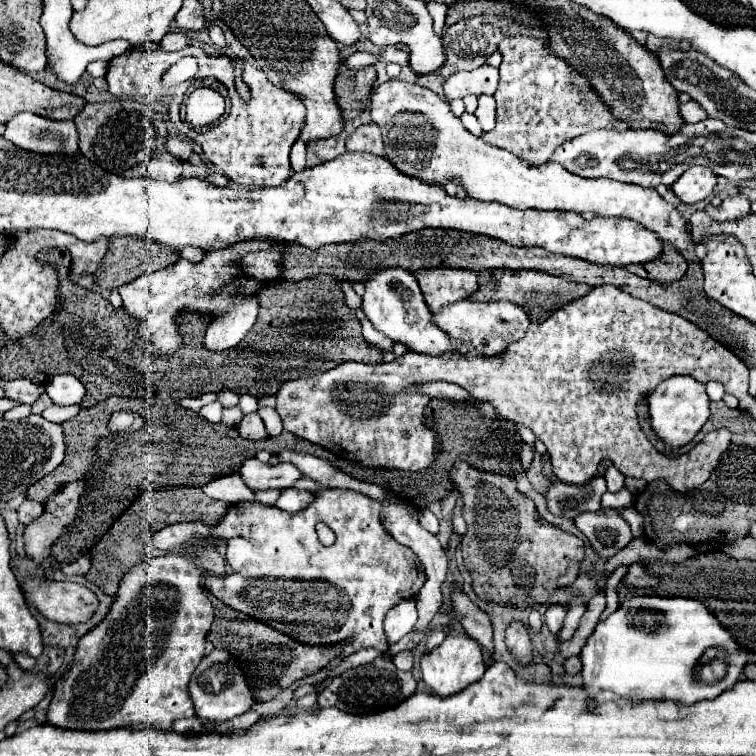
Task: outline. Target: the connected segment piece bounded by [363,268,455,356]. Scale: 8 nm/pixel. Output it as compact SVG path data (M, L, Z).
M387 268L381 274L367 280L365 288L367 288L363 296L365 316L371 320L375 330L383 332L395 344L407 346L409 352L429 356L441 356L447 350L455 350L451 336L447 332L441 332L437 324L433 324L433 312L425 304L423 292L419 290L419 284L411 272L403 268Z

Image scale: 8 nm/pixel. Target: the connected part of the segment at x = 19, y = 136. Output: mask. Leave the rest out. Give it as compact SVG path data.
M21 112L5 122L3 138L15 146L37 154L77 156L79 136L73 120L49 120L33 112Z

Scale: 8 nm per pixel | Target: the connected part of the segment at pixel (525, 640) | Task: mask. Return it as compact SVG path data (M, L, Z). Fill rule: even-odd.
M513 620L507 628L507 636L505 642L509 646L509 650L515 654L515 658L523 664L529 664L533 658L533 646L531 646L531 638L529 638L529 628L521 622L521 620Z

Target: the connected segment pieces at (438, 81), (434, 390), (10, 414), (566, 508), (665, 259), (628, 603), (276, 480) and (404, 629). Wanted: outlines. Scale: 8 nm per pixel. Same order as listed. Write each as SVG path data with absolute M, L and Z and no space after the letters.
M485 14L485 16L475 16L475 18L467 18L467 20L459 20L457 24L449 26L447 32L441 36L443 40L443 50L445 50L445 64L433 72L433 74L409 74L407 80L419 84L419 86L425 86L437 94L443 94L441 92L441 84L453 74L453 72L459 72L459 70L473 70L473 68L479 68L487 62L487 58L497 50L499 42L505 38L505 36L513 36L513 34L523 34L523 36L537 36L539 38L539 28L535 26L529 26L529 24L517 24L511 20L511 26L509 24L503 24L497 16L493 14Z
M419 382L419 384L409 384L407 386L407 392L419 392L419 394L425 394L429 398L447 398L447 400L471 400L469 392L463 390L461 386L457 384L451 384L451 382Z
M22 404L7 411L3 418L5 420L21 420L29 415L31 415L31 405Z
M597 476L593 478L589 484L581 484L581 486L575 486L575 484L563 484L563 482L557 482L549 488L549 494L547 494L547 506L553 514L559 514L559 516L567 516L567 518L575 518L579 516L581 512L597 512L601 508L601 494L605 492L605 478L603 476Z
M667 244L667 248L663 248L663 254L659 256L659 260L655 260L655 262L651 260L649 264L629 264L627 270L637 276L649 278L653 282L669 284L669 282L683 278L685 270L687 270L687 262L685 262L683 254L673 248L673 244Z
M633 596L619 604L619 608L605 620L597 622L597 628L587 638L579 654L581 660L581 688L595 698L599 692L613 692L623 698L639 700L671 700L689 706L699 700L717 698L721 692L733 688L747 654L739 650L733 636L717 622L717 618L693 598L661 598L661 596Z
M249 458L245 464L239 468L239 474L245 482L247 488L253 492L257 490L267 490L267 488L289 488L293 486L295 480L301 478L301 472L293 464L261 464L257 458Z
M405 600L397 604L397 608L391 608L385 618L385 636L389 644L399 642L403 636L407 636L417 622L417 608L415 600Z

